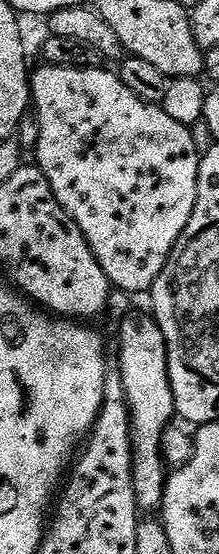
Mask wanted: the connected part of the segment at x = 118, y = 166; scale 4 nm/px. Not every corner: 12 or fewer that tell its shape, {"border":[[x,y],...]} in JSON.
{"border":[[107,67],[31,73],[37,168],[146,294],[201,148]]}

